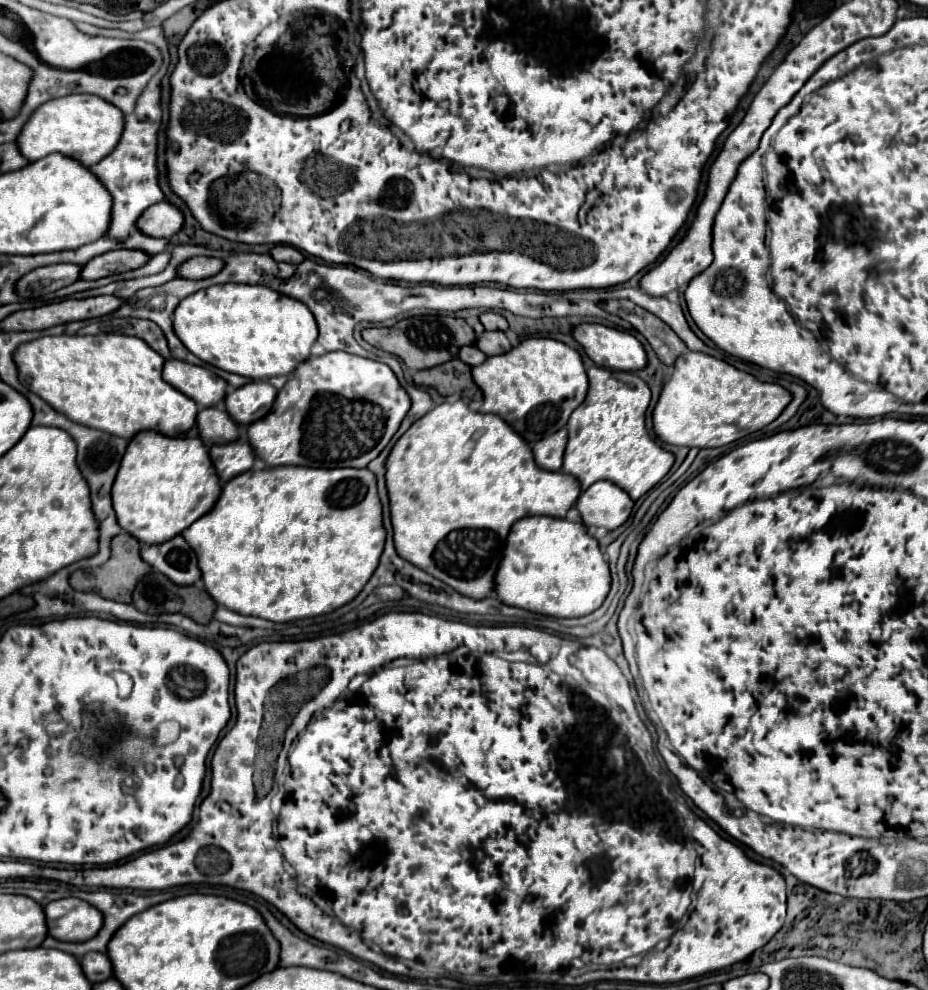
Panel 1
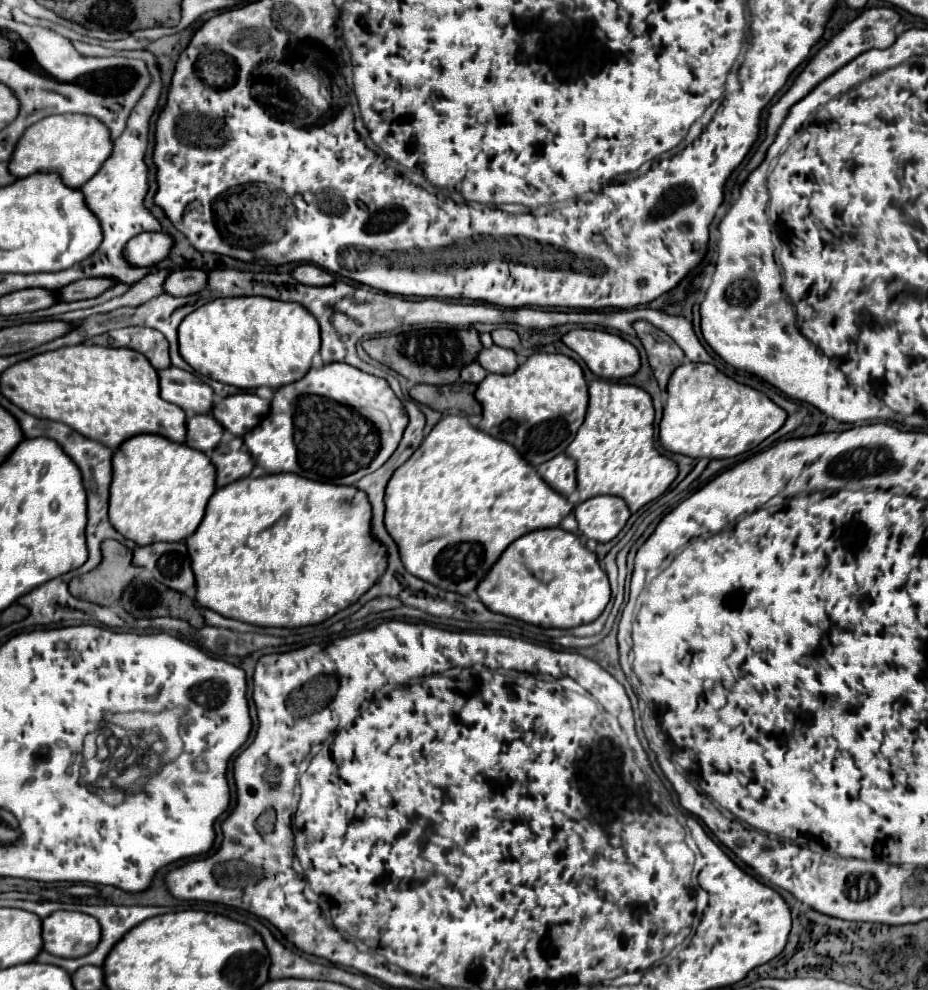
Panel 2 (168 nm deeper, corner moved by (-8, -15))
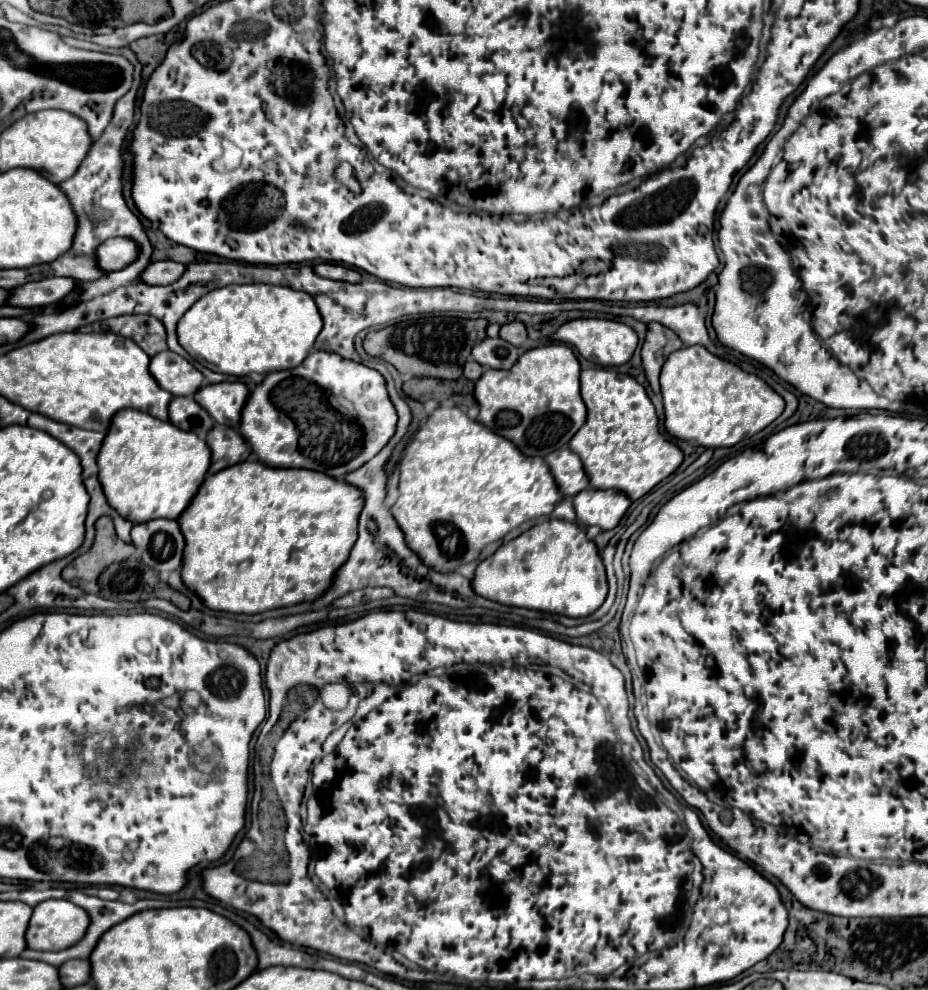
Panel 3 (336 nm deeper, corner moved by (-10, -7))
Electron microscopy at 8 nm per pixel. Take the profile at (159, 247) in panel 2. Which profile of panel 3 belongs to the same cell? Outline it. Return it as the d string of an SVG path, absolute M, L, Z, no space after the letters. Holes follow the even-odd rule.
M110 238L98 248L98 264L106 272L122 270L140 256L140 246L130 238Z

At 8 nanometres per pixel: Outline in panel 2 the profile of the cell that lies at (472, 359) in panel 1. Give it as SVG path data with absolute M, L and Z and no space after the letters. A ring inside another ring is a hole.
M472 362L472 364L468 364L468 366L462 370L462 380L464 380L464 382L472 382L472 384L480 384L486 374L488 374L488 372L486 372L478 362Z

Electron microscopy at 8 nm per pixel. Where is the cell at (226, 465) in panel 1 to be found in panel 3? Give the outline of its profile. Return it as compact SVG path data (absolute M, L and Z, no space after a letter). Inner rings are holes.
M214 426L212 432L208 432L206 442L212 450L212 466L208 472L218 472L222 468L240 464L250 456L250 446L234 428Z

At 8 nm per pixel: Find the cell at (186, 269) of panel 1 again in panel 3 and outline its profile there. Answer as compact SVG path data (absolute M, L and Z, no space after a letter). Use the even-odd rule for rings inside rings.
M172 260L152 262L140 274L140 280L146 284L154 284L154 286L168 286L168 284L174 284L184 272L186 272L186 266L180 262L172 262Z

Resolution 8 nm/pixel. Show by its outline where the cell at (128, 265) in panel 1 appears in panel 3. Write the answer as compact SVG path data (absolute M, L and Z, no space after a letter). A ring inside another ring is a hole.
M44 278L40 282L28 282L20 288L10 290L10 302L12 306L22 308L34 308L34 306L46 306L62 300L76 288L74 278Z

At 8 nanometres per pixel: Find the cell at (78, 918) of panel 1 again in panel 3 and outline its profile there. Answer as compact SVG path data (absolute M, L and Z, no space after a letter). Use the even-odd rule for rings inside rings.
M46 900L34 908L26 932L28 948L64 950L78 944L90 926L88 912L68 900Z

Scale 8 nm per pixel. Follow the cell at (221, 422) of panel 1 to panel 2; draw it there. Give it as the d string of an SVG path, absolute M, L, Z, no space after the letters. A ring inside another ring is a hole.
M196 414L186 420L186 446L210 454L222 440L224 428L210 414Z

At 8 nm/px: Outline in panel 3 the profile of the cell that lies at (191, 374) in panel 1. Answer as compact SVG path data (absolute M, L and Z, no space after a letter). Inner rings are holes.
M170 350L150 360L150 372L164 390L172 392L172 396L194 396L204 384L204 374Z

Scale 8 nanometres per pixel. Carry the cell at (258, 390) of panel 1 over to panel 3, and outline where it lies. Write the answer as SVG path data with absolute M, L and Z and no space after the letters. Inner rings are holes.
M220 382L204 386L194 400L208 410L216 424L236 428L240 424L242 408L250 396L250 390L242 382Z

